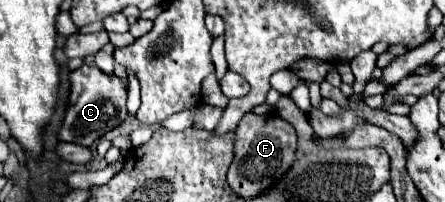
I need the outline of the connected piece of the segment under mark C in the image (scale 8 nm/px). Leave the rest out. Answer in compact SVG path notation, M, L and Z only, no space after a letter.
M80 66L78 70L70 72L70 96L68 108L64 112L62 126L58 130L60 142L74 142L80 146L92 146L102 138L106 132L116 128L126 120L126 88L120 78L108 76L98 68Z

